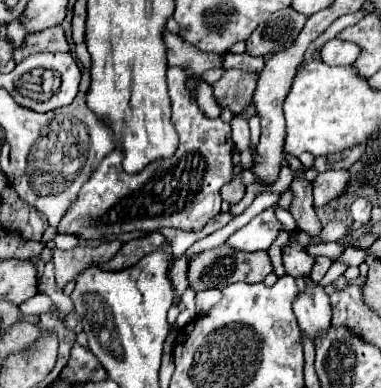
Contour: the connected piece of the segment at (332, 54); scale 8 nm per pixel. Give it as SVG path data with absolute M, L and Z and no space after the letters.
M338 38L328 40L320 50L320 60L328 66L348 66L360 54L360 48L354 42L342 42Z

